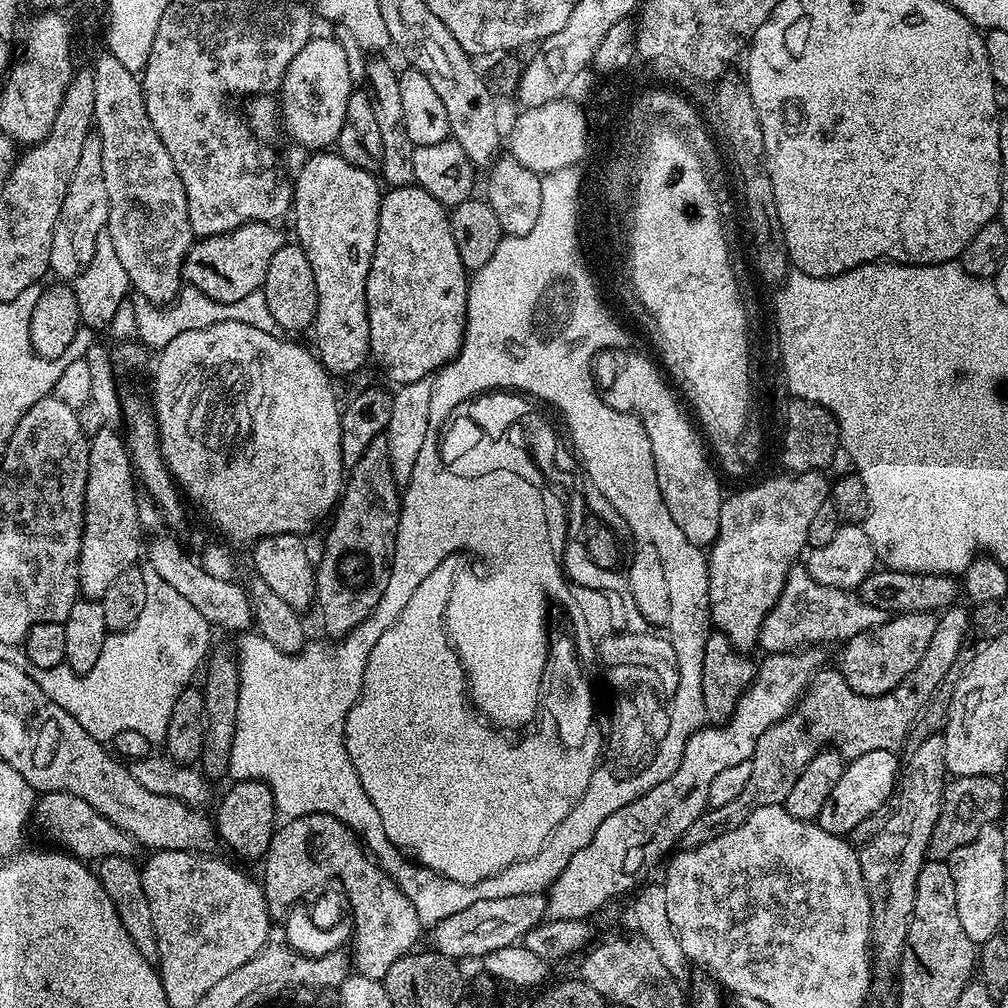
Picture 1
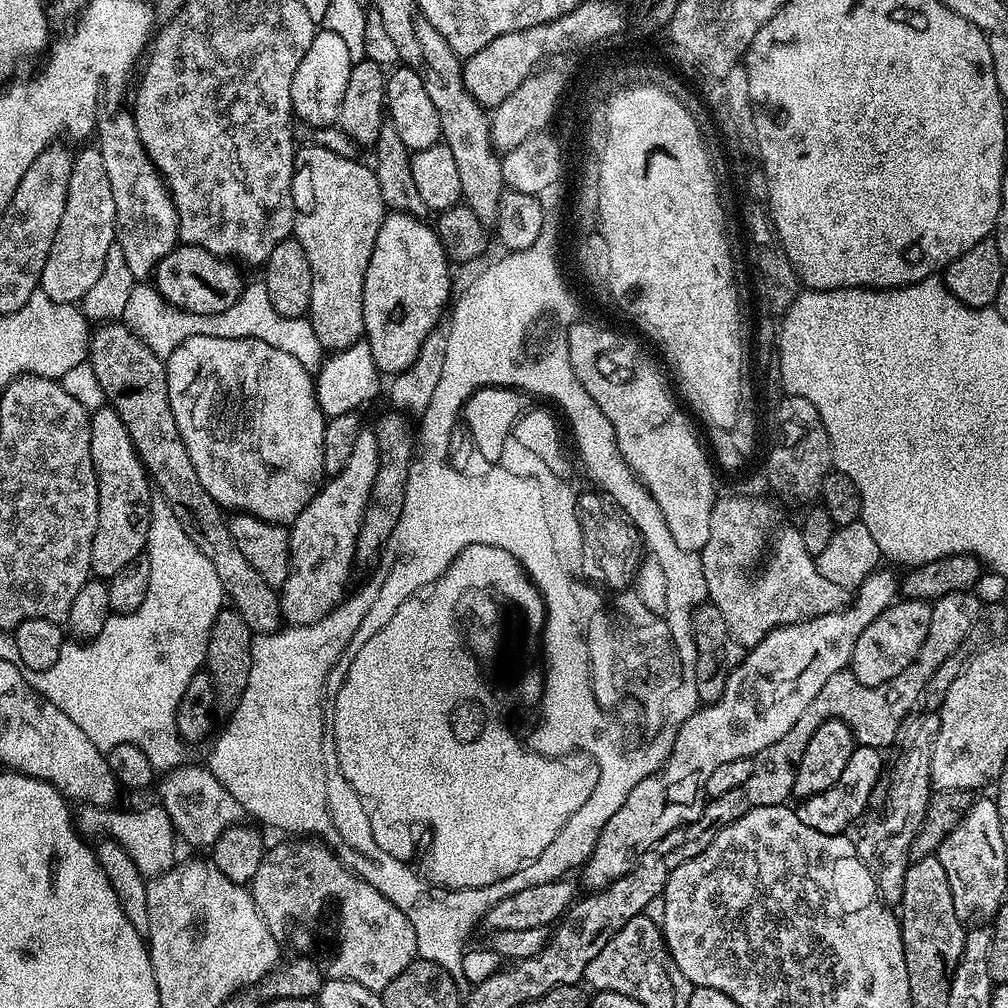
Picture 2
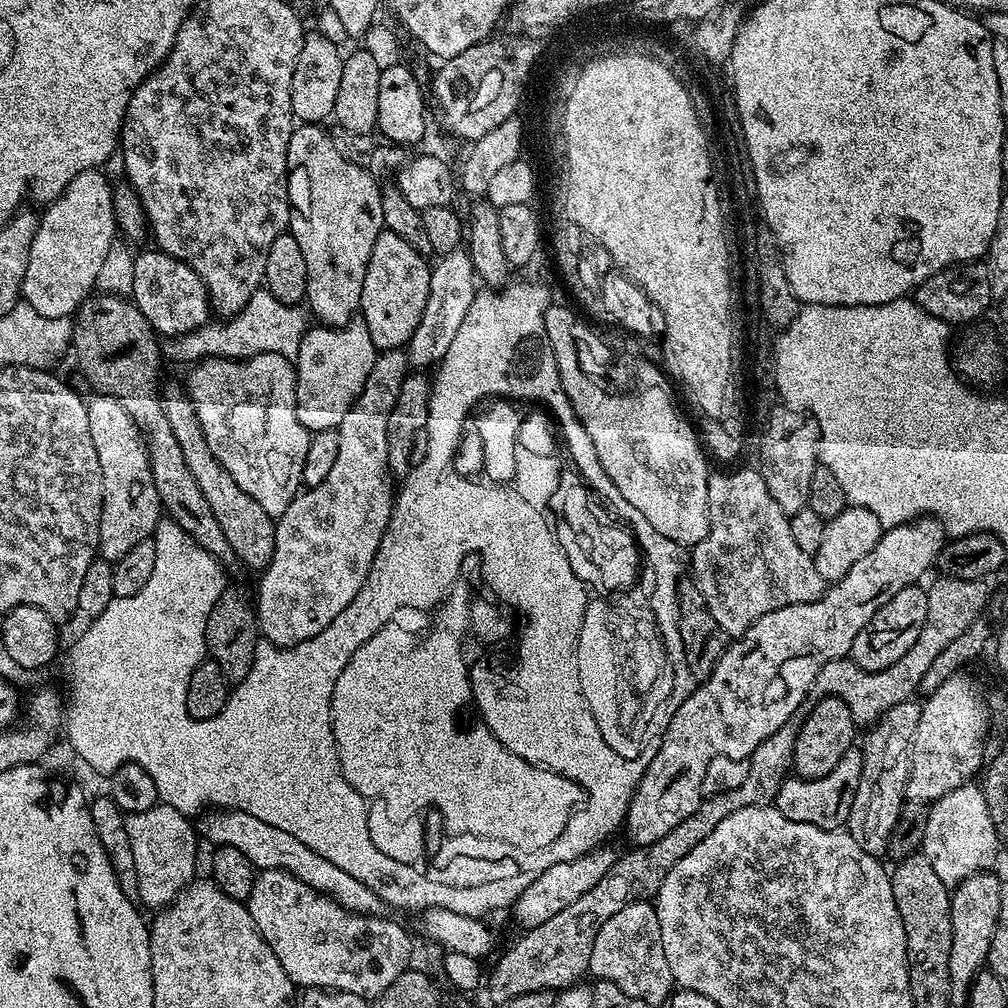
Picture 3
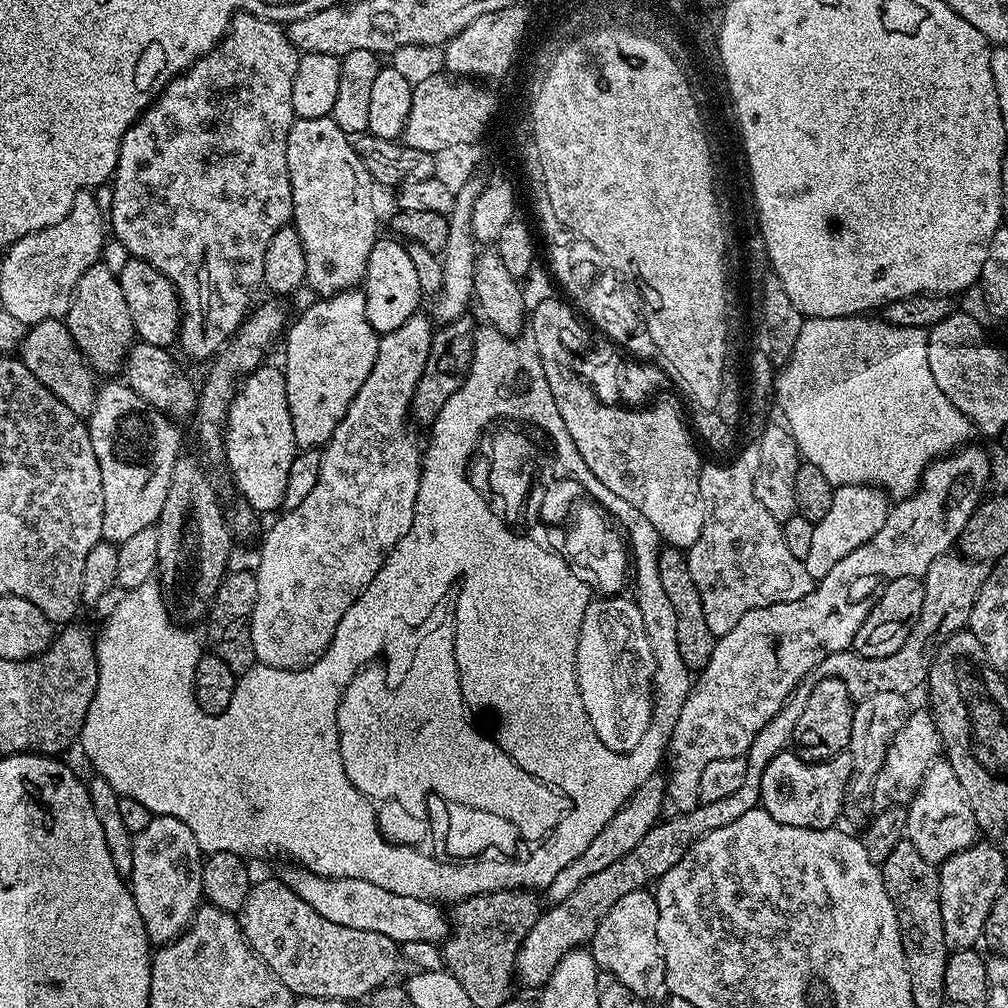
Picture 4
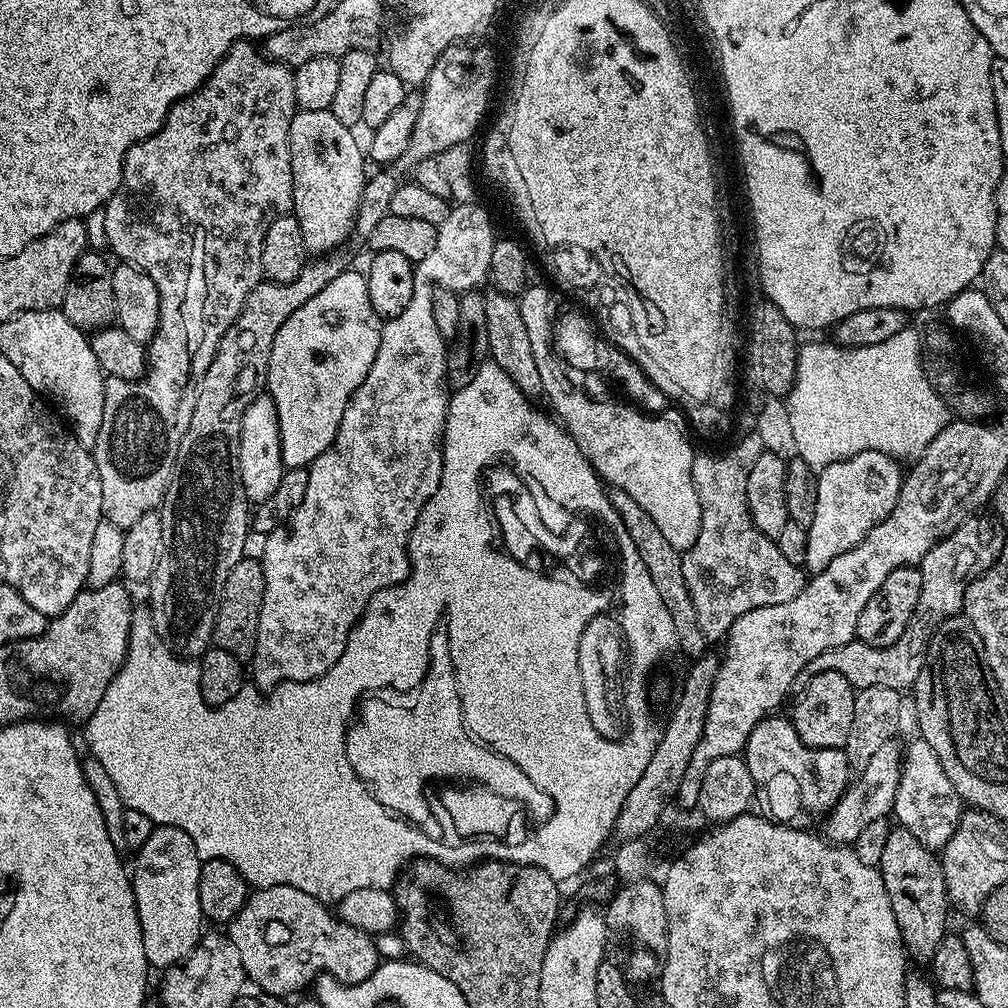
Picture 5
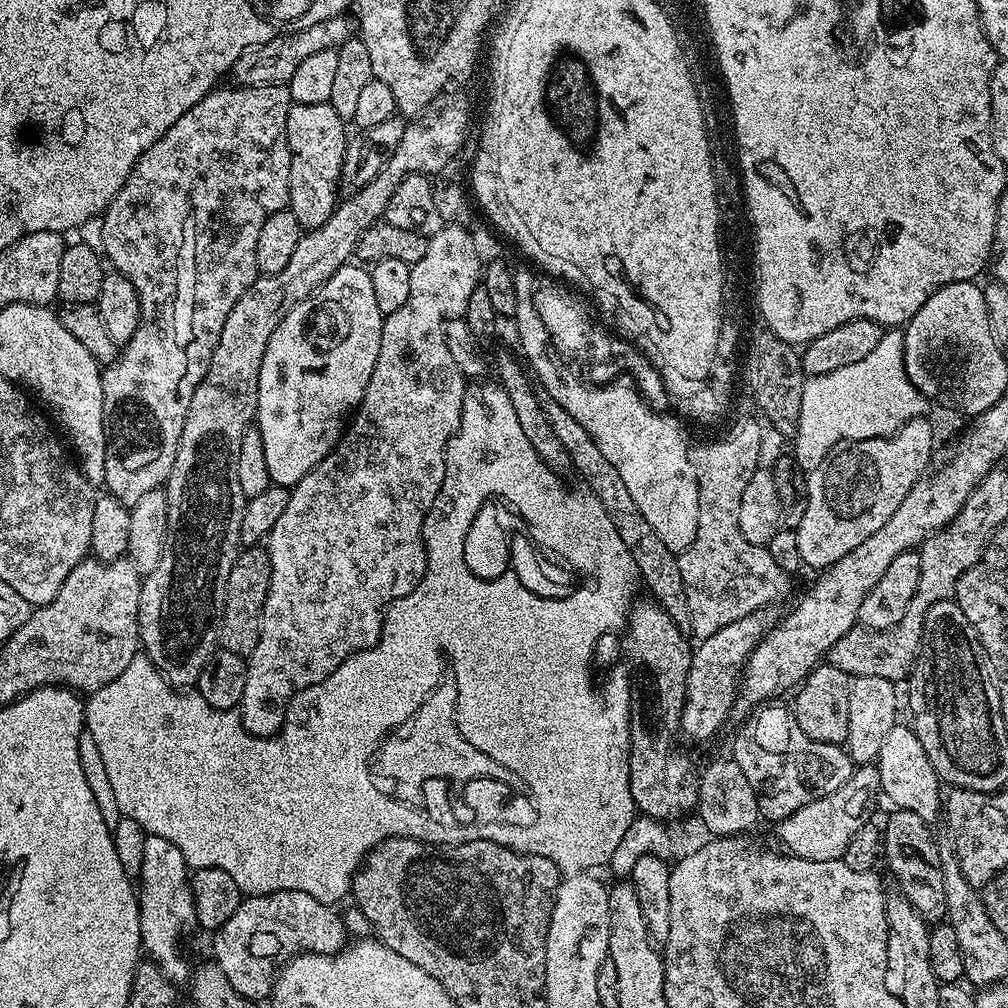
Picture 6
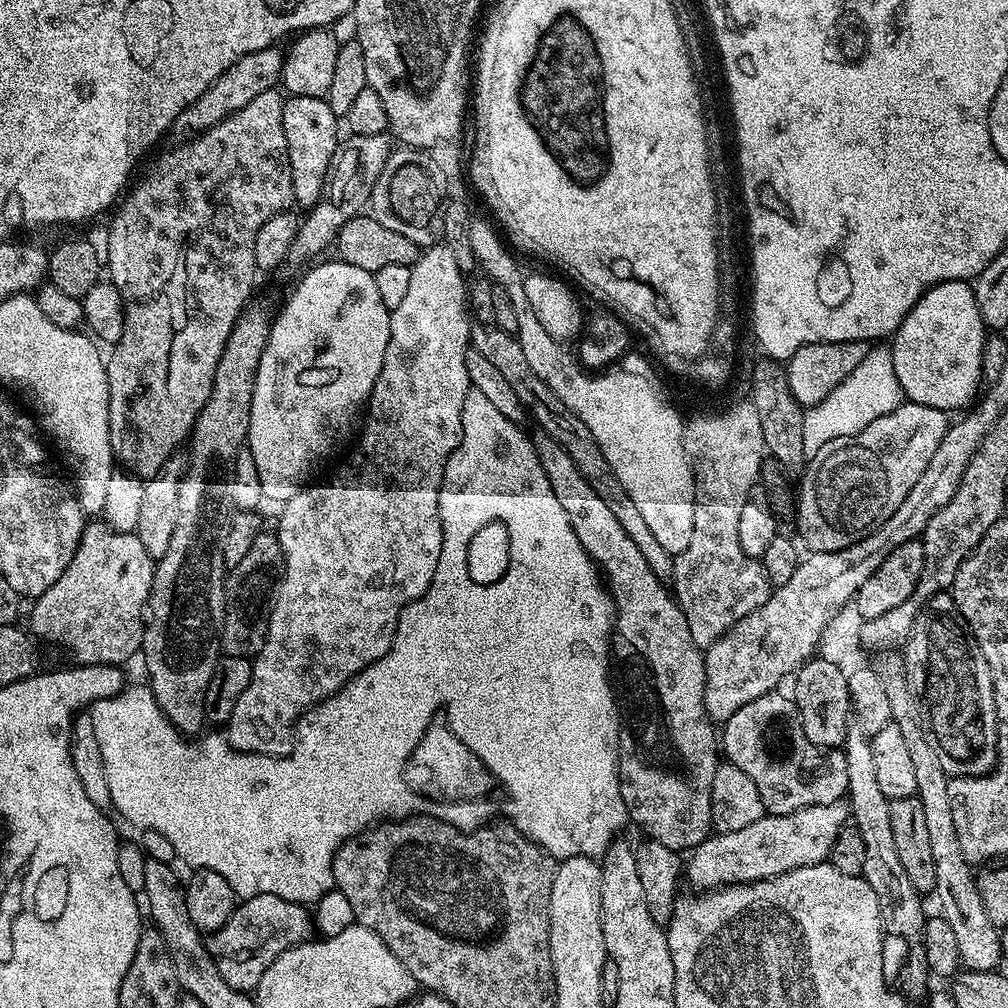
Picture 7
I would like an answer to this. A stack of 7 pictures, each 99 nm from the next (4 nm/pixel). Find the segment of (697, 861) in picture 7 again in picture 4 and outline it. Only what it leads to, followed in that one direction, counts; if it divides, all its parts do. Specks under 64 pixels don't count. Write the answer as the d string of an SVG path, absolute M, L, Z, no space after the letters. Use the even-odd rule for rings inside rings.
M909 711L908 721L894 734L890 746L886 750L886 758L882 762L882 770L878 770L878 778L872 787L871 803L876 803L877 809L888 808L891 804L907 805L916 796L928 767L941 755L942 745L932 719L931 711Z

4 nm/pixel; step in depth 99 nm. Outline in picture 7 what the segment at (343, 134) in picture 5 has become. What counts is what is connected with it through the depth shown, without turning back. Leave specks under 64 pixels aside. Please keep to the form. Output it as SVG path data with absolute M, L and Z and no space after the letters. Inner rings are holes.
M288 96L282 110L282 130L286 133L286 150L290 158L293 201L304 210L316 205L325 195L329 164L335 158L338 117L330 110L327 99L322 96Z

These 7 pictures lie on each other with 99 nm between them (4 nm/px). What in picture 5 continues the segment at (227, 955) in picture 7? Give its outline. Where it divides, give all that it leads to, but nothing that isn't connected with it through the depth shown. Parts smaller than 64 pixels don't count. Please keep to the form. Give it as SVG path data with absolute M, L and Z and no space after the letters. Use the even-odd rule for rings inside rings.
M294 886L255 889L242 910L238 910L238 914L227 925L226 935L234 950L238 950L238 958L242 958L242 966L249 980L268 995L281 998L288 998L291 992L302 991L322 975L332 976L341 984L357 984L370 978L370 974L374 974L376 967L382 963L369 933L342 922L329 905Z

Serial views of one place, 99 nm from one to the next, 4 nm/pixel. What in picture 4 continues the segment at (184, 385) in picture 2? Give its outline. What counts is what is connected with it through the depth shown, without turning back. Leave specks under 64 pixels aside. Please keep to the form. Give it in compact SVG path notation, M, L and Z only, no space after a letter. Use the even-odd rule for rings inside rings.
M261 366L240 383L234 398L228 404L228 423L224 425L224 446L222 456L228 459L228 468L236 479L236 488L257 514L272 512L284 503L286 474L290 474L290 462L294 462L298 445L294 438L294 426L290 418L290 406L286 398L286 382L279 367Z

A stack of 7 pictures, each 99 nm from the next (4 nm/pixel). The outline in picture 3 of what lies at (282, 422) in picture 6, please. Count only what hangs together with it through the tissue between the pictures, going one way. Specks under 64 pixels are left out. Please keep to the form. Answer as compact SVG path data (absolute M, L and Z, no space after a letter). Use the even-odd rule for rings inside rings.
M354 318L342 328L327 326L309 327L302 338L301 348L294 361L296 370L296 409L298 416L309 433L321 432L327 428L339 429L346 410L358 398L364 388L366 378L370 374L370 366L374 366L378 350L370 338L370 330L366 330L363 319Z

